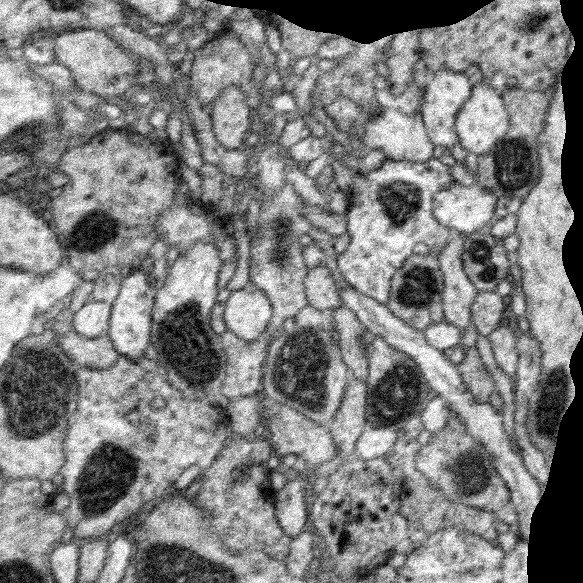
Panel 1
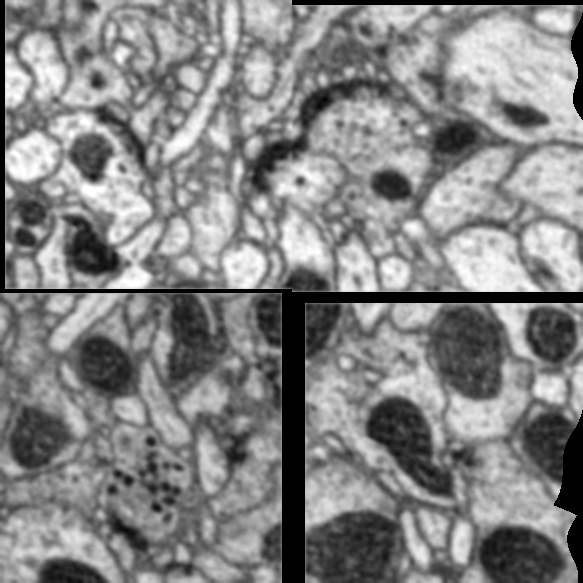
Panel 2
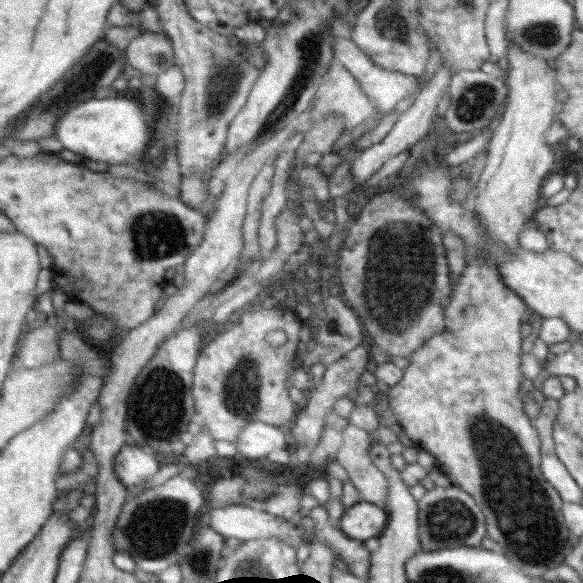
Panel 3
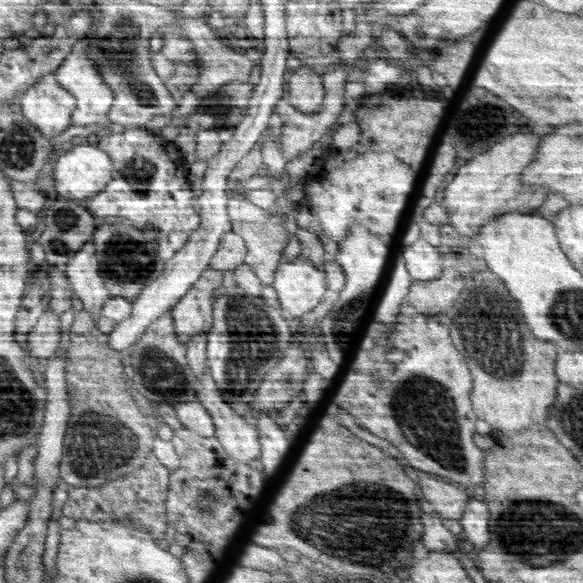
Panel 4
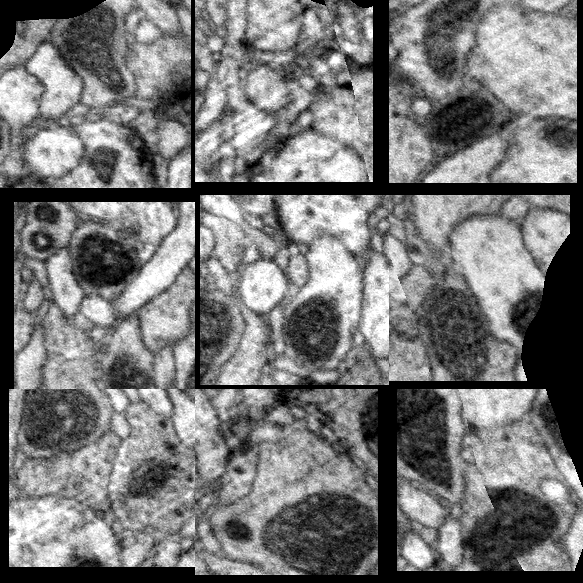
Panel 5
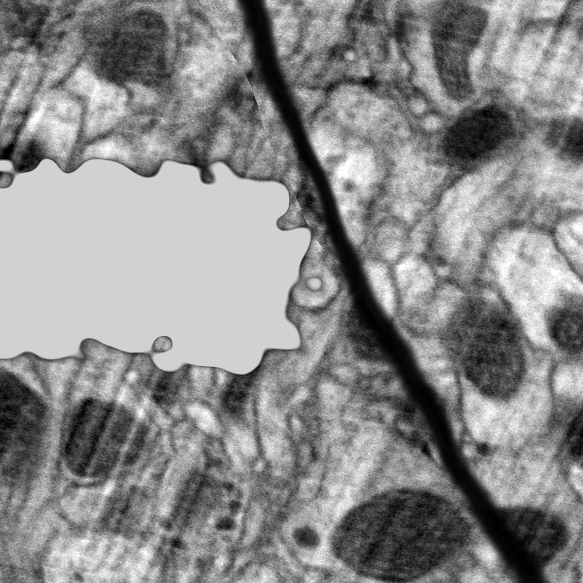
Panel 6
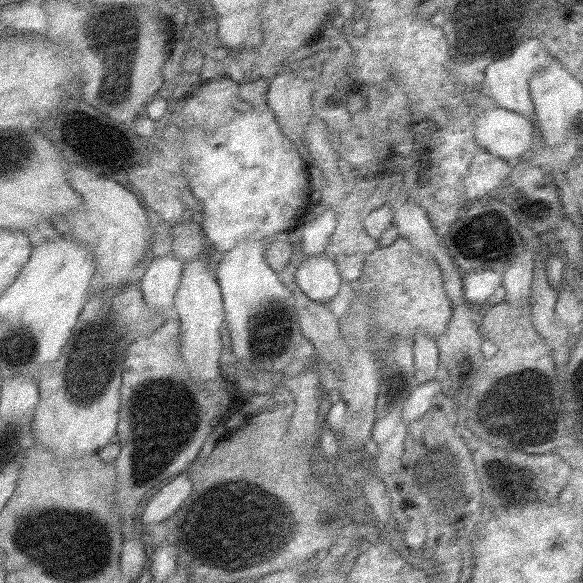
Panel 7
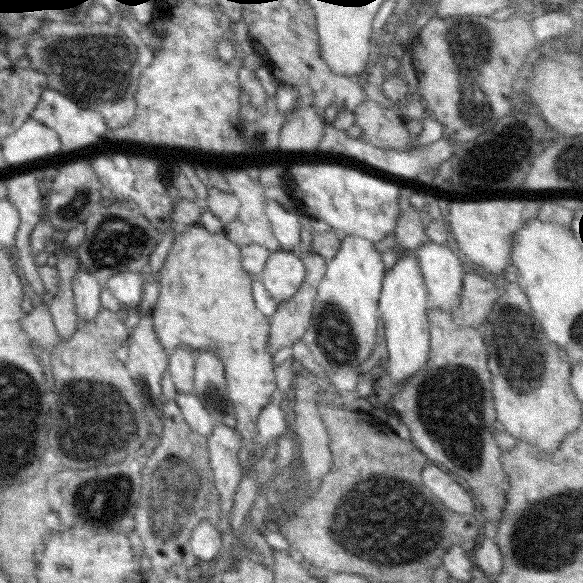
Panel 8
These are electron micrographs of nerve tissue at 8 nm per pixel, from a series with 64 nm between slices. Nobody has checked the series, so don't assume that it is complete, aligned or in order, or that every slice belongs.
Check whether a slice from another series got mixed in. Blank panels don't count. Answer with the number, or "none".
3

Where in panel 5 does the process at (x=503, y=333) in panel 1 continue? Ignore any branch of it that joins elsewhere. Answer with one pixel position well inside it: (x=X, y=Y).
(x=18, y=332)

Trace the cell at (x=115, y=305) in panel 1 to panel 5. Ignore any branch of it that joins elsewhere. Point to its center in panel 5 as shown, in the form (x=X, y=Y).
(x=385, y=307)

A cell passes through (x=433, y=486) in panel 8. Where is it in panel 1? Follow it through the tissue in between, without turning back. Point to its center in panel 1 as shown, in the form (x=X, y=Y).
(x=91, y=560)

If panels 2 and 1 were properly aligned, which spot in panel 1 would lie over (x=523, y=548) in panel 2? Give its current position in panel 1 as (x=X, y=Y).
(x=4, y=580)

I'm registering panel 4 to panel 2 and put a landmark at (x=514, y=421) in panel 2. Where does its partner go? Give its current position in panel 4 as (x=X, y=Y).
(x=540, y=399)

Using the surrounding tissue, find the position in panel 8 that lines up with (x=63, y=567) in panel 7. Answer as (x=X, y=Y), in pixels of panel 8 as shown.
(x=556, y=555)

